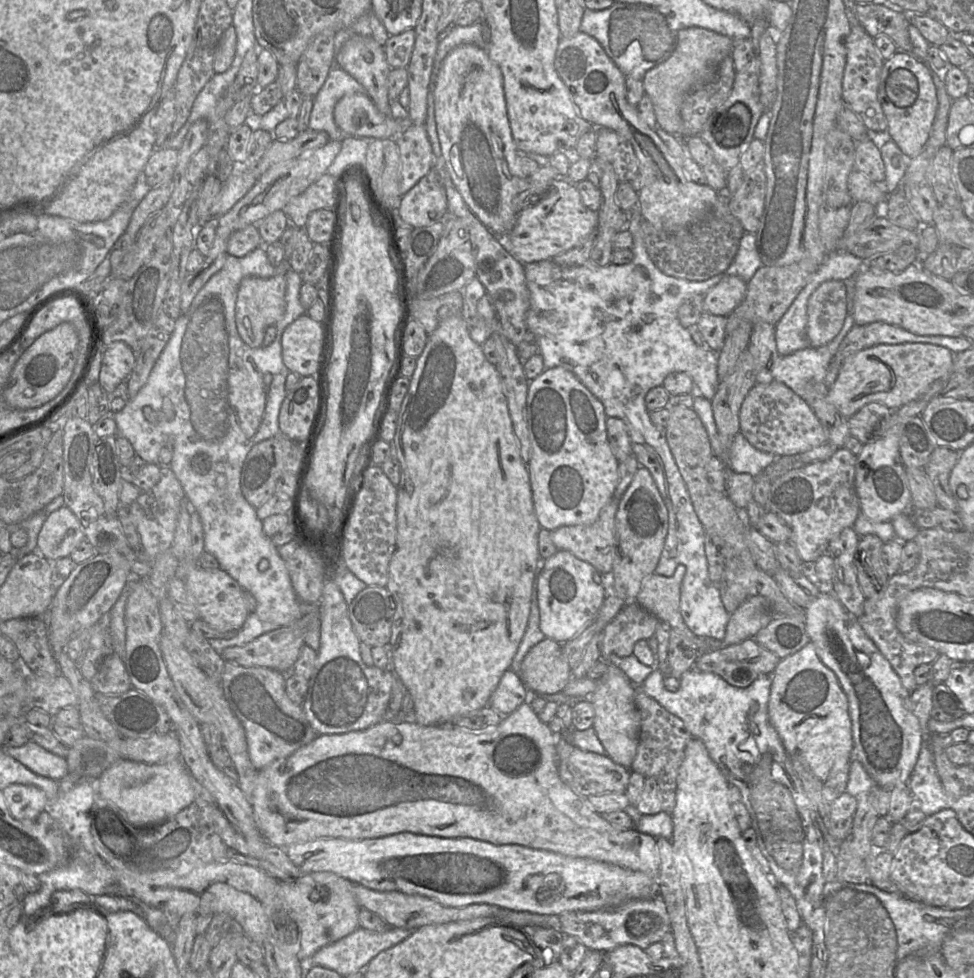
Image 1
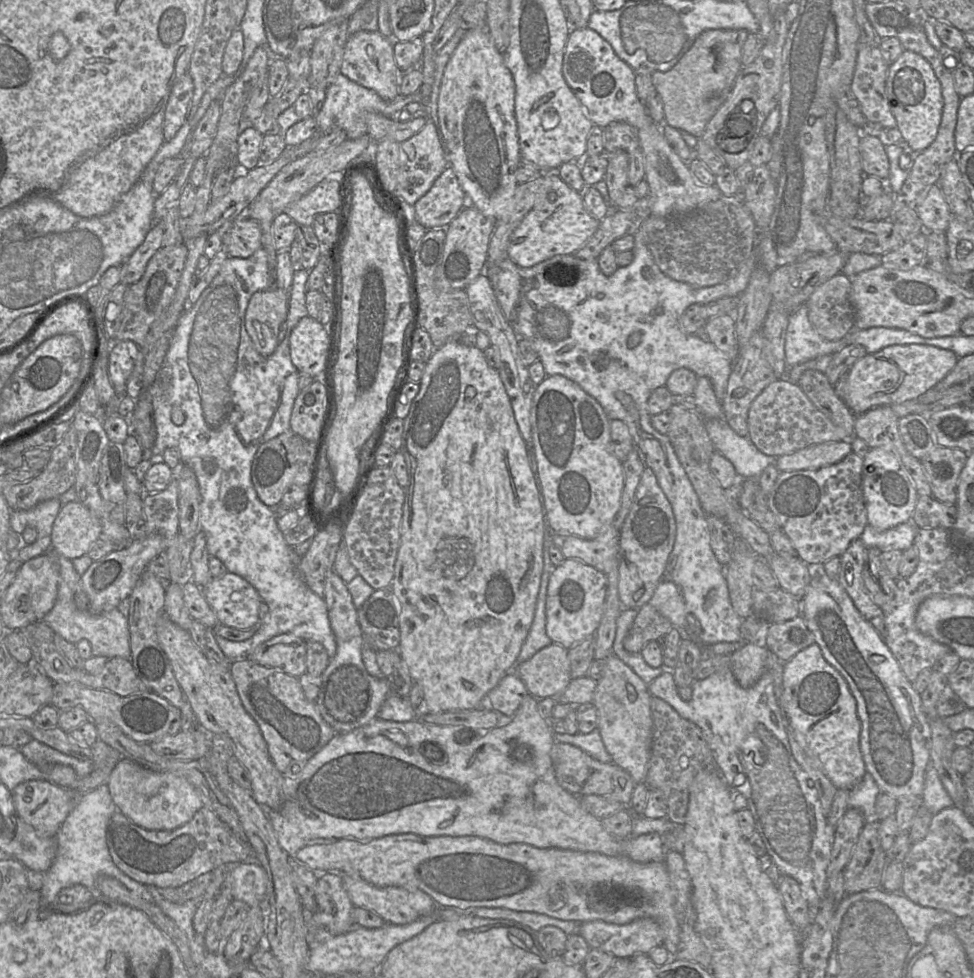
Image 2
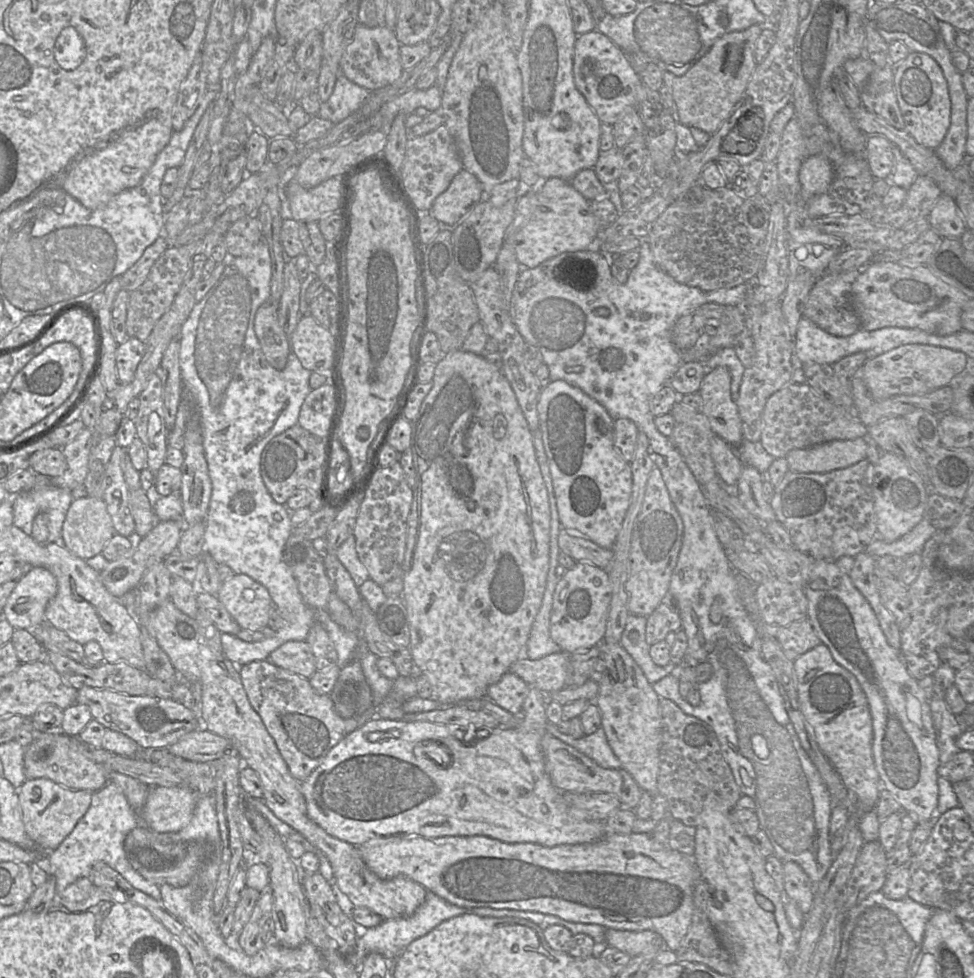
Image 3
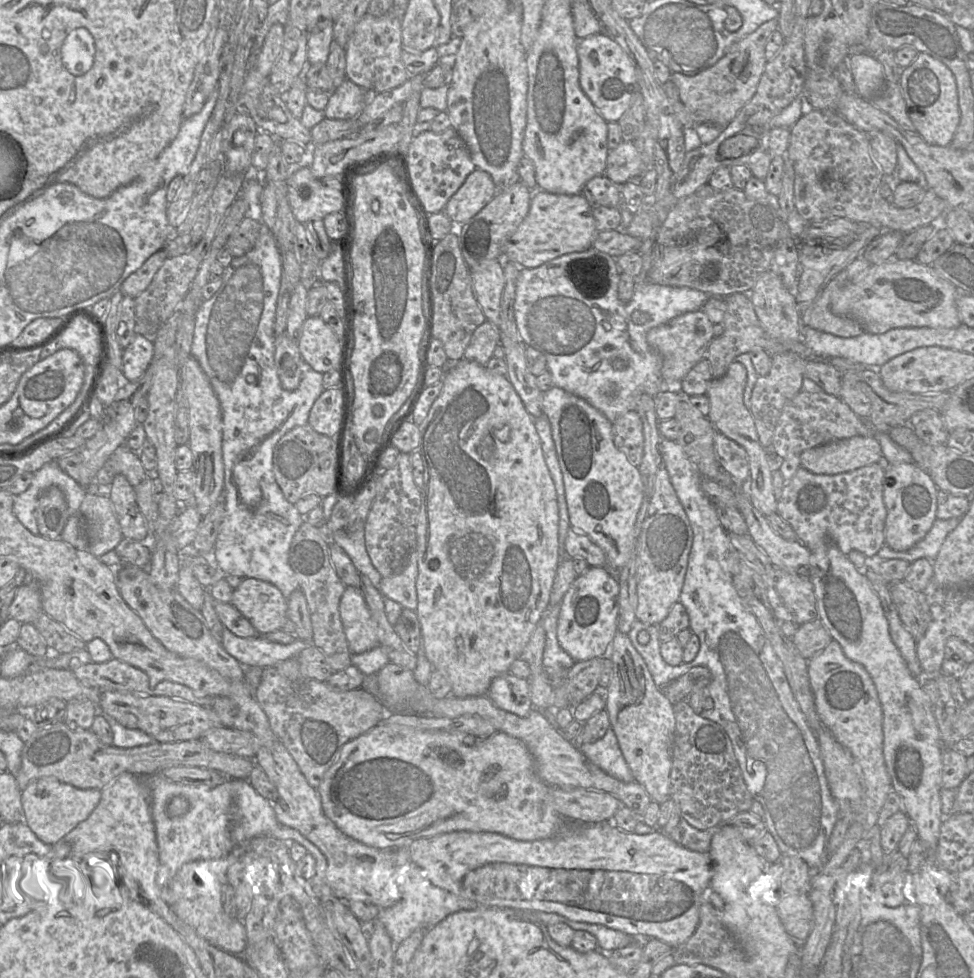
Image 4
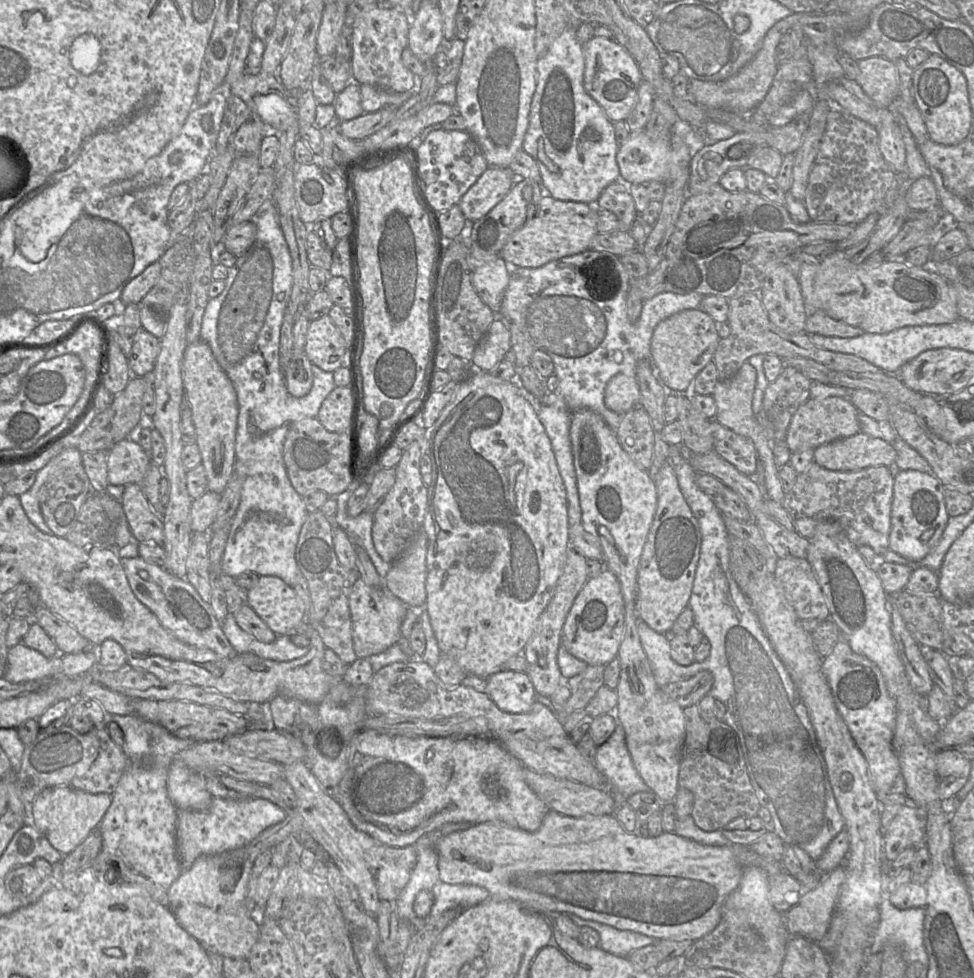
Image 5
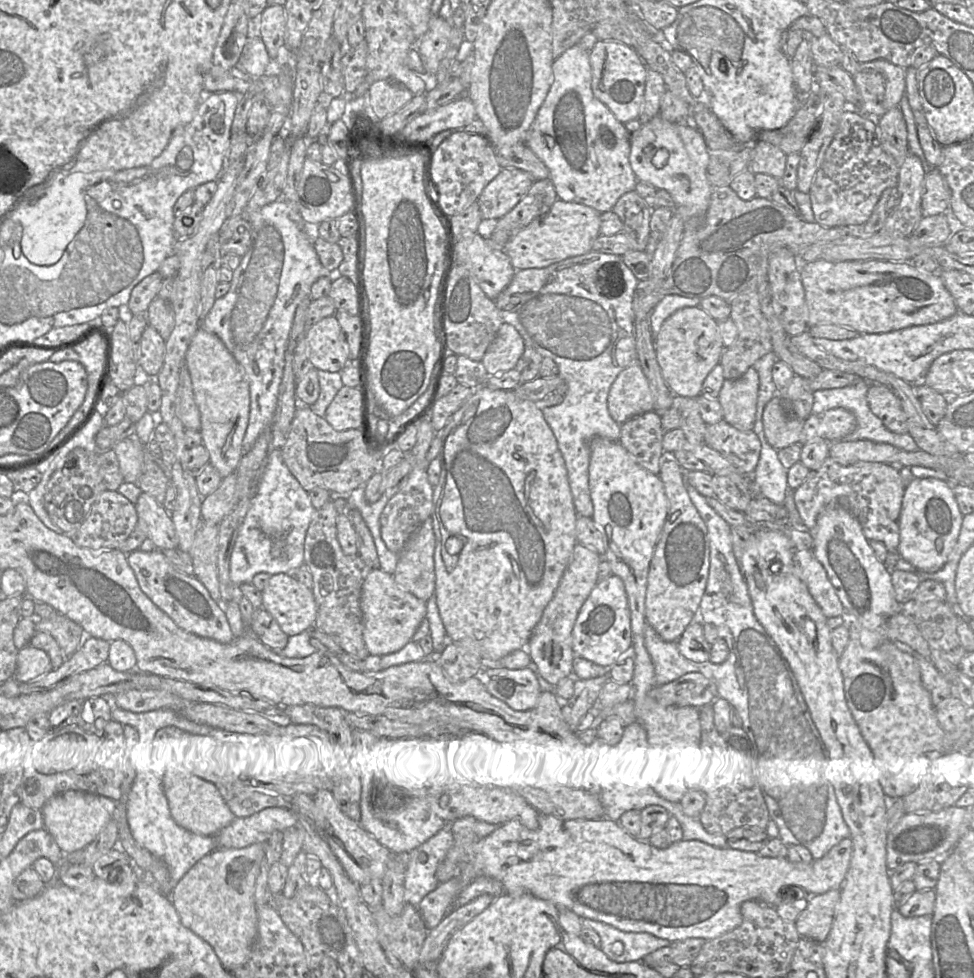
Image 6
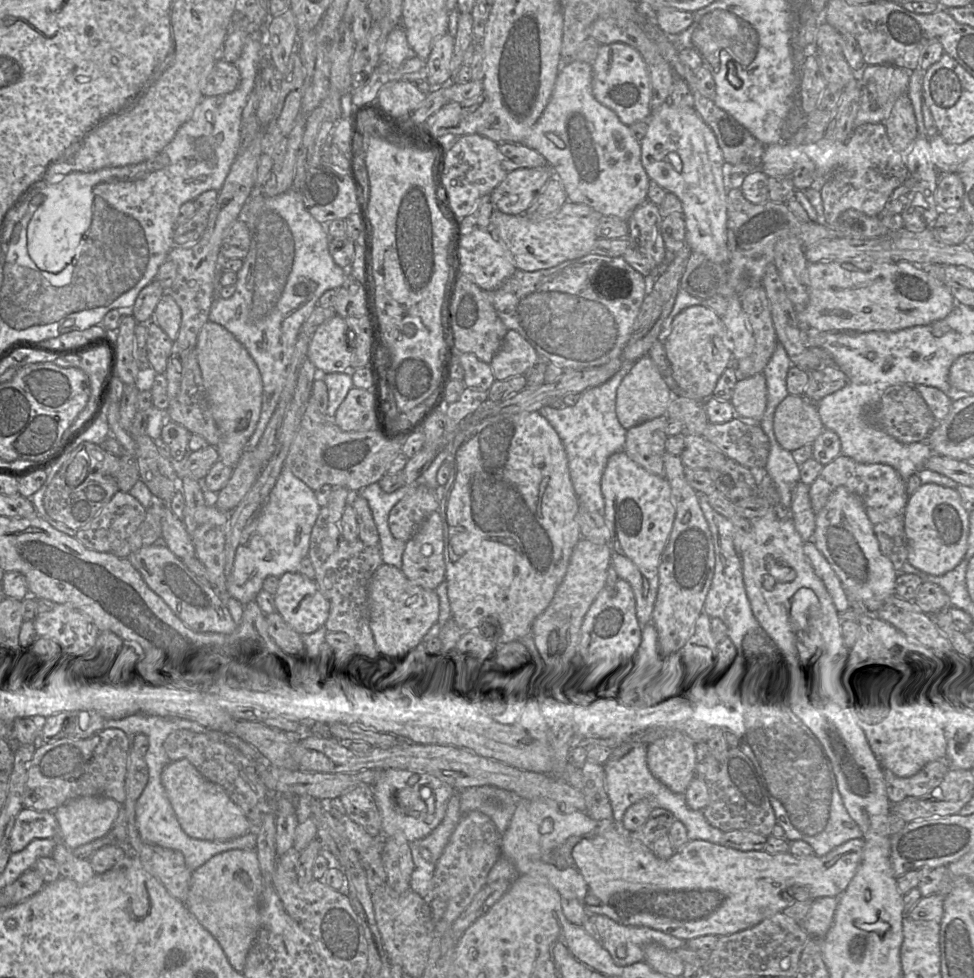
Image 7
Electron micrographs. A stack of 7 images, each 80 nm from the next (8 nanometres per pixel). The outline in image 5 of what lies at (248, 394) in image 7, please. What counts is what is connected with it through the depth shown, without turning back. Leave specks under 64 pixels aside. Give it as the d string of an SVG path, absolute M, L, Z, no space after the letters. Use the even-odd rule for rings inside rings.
M203 340L188 344L182 361L185 400L191 409L209 491L222 494L234 473L236 432L239 406L233 383L214 357L210 346Z

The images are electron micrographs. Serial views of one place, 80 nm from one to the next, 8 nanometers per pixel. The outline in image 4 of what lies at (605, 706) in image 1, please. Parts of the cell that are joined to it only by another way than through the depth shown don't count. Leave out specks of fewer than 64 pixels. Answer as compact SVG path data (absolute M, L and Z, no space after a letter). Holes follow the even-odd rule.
M616 633L604 658L613 662L613 673L607 687L605 710L609 715L610 728L613 729L622 754L634 776L634 780L644 787L653 801L661 804L669 799L670 771L672 766L672 747L675 734L675 715L673 702L657 687L642 656L633 646L628 633Z

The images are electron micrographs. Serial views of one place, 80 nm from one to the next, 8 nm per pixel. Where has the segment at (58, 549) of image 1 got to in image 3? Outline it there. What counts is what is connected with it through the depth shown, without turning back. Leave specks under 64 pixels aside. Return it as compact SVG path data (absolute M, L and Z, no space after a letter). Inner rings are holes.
M102 498L74 499L62 527L60 542L84 560L101 554L116 534L112 518Z

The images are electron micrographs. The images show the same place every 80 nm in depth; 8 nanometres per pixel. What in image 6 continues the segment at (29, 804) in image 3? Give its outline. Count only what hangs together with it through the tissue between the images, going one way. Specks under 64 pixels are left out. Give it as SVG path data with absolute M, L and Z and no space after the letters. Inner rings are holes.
M67 791L51 798L42 807L44 829L47 830L63 854L84 849L113 819L116 803L106 796L81 791Z

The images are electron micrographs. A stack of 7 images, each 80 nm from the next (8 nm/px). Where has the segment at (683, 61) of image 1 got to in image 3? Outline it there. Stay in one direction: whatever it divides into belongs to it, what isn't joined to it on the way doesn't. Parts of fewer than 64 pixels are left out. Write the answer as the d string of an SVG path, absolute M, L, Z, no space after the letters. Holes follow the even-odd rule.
M766 20L764 24L723 35L701 60L689 66L681 76L664 71L663 86L667 87L673 96L678 123L698 128L710 135L719 130L744 96L757 66L754 56L756 42L764 29L775 31L776 20Z

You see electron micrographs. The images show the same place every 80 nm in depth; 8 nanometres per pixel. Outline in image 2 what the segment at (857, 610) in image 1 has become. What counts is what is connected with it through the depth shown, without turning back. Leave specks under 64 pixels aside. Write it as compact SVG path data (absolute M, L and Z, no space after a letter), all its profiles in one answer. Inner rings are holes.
M860 539L851 542L840 555L839 583L852 599L860 614L870 622L882 636L885 631L884 611L876 605L868 594L862 578L867 548Z

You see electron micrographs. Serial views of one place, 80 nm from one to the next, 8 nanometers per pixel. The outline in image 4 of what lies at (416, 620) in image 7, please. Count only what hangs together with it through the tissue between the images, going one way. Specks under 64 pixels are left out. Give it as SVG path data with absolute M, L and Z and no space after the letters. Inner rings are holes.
M350 586L345 589L339 612L352 654L361 654L378 646L376 624L360 588Z

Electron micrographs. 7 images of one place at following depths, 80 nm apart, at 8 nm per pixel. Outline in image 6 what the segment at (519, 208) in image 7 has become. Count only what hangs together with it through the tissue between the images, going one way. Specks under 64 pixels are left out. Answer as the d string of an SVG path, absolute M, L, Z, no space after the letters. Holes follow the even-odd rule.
M502 168L478 198L483 219L499 219L510 212L529 192L535 179L521 169Z

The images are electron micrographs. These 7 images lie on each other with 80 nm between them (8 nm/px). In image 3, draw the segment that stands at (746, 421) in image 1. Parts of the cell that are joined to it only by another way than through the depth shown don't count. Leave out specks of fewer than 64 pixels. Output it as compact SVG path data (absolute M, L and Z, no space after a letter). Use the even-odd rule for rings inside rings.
M791 382L772 394L762 414L760 444L771 456L785 458L795 449L809 448L833 440L867 437L868 428L855 416L855 409L835 405L818 396L806 383Z

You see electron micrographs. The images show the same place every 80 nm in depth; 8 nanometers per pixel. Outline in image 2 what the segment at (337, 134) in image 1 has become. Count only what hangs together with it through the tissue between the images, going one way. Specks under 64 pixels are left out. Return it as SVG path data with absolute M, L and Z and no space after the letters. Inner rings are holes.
M341 72L334 81L326 88L326 98L317 114L314 114L319 130L340 128L345 131L348 139L355 139L367 136L367 126L364 115L367 112L377 112L379 114L394 117L411 102L424 102L419 93L409 95L398 95L392 101L382 99L376 92L365 88L350 80Z

